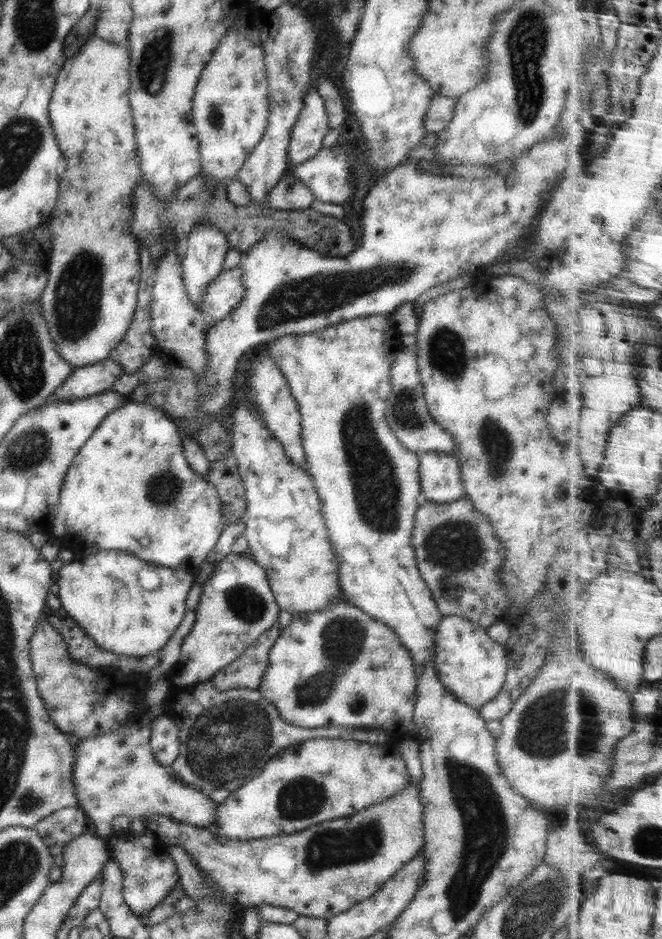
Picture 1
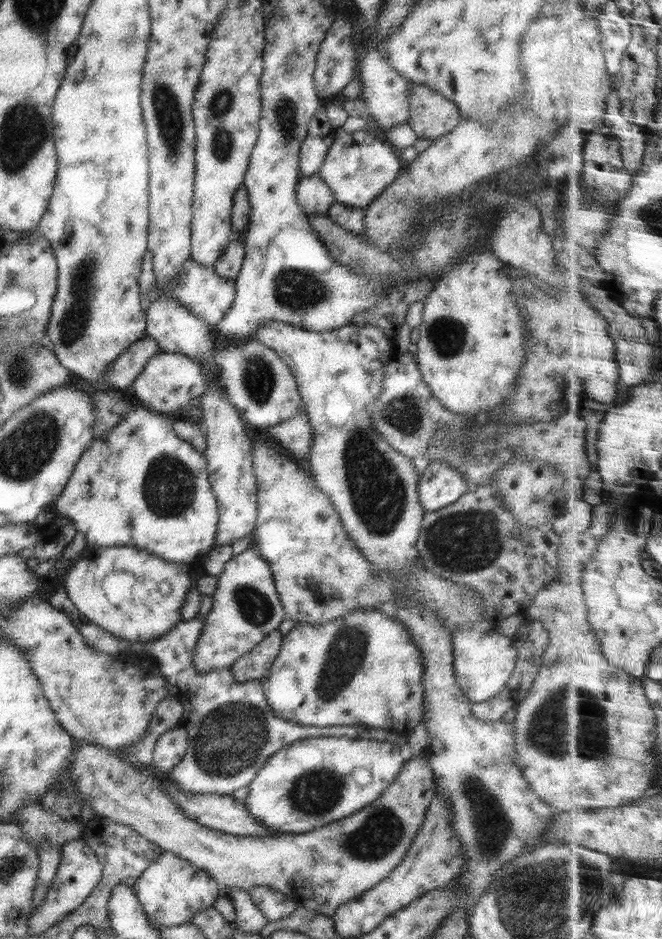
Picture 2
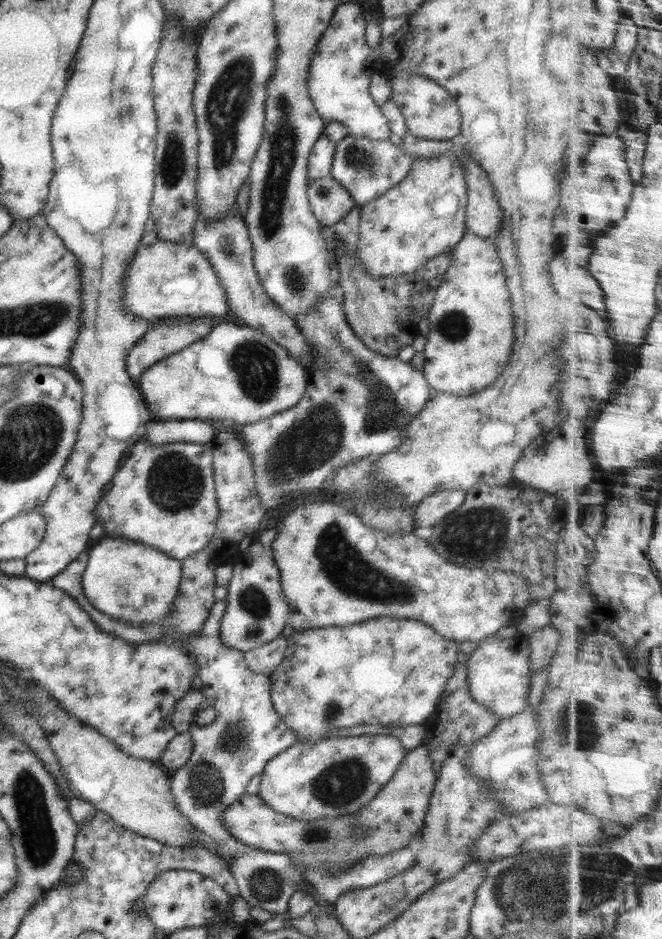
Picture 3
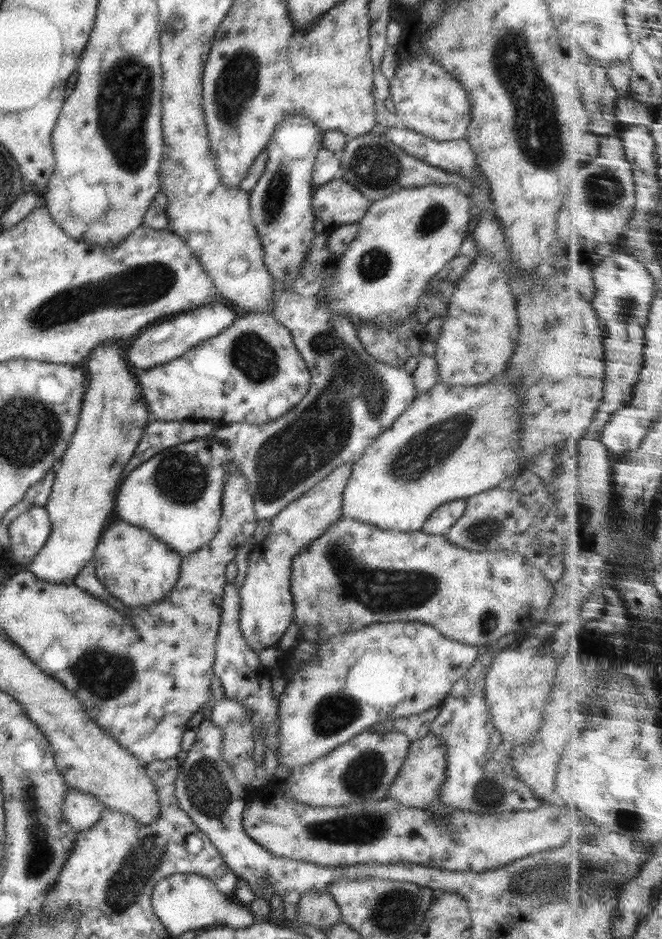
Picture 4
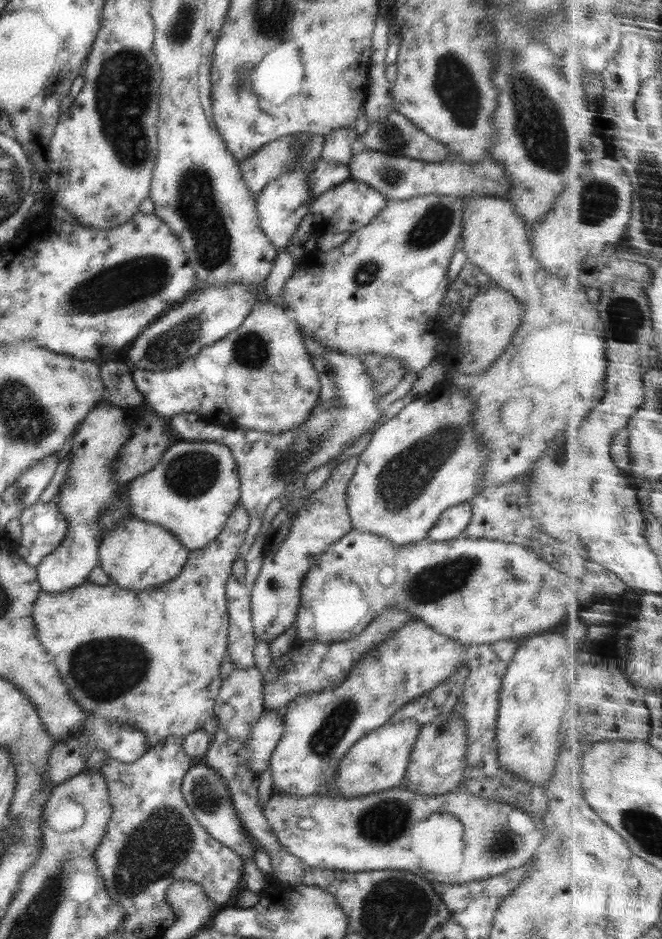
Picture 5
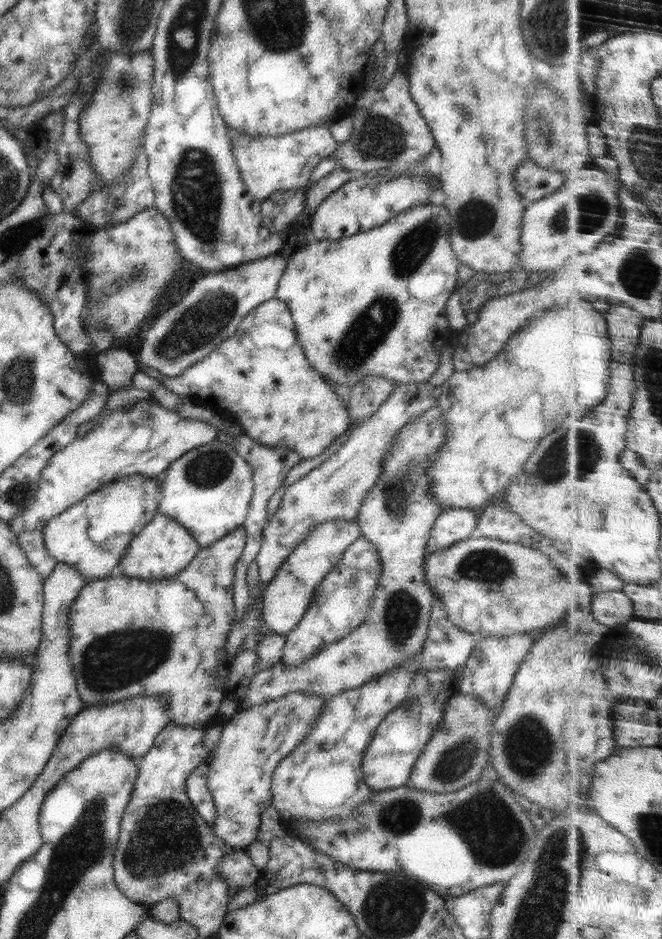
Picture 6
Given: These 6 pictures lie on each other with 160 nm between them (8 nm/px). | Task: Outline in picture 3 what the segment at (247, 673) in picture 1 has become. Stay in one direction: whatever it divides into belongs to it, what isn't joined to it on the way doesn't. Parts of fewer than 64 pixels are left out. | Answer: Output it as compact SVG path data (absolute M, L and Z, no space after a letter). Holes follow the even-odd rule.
M277 636L265 645L246 651L243 655L252 672L270 675L286 656L287 639Z

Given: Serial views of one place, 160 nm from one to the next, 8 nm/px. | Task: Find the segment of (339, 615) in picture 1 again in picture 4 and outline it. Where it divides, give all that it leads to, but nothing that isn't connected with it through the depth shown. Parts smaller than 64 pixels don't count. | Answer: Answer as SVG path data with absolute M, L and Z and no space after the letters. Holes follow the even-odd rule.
M417 621L372 623L316 643L319 644L317 653L290 675L278 699L280 726L276 752L279 763L284 767L301 767L314 762L378 722L408 718L441 704L452 685L463 677L481 651L446 638L433 626Z

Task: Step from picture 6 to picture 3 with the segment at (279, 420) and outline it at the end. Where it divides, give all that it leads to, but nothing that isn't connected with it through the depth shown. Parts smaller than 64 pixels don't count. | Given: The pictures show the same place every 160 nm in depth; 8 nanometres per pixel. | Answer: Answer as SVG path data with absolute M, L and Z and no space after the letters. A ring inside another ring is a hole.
M222 320L214 322L204 338L154 363L143 372L138 387L156 418L244 425L298 404L306 383L308 371L267 334L239 321Z

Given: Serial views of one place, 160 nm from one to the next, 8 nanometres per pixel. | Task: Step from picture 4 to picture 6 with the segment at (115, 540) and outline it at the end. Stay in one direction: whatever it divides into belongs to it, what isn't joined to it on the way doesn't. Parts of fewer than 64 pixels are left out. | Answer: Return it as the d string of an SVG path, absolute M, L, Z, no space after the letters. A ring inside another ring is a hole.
M158 513L149 517L146 526L133 535L119 560L116 574L144 581L168 579L183 571L199 550L196 539L184 526L167 515Z

